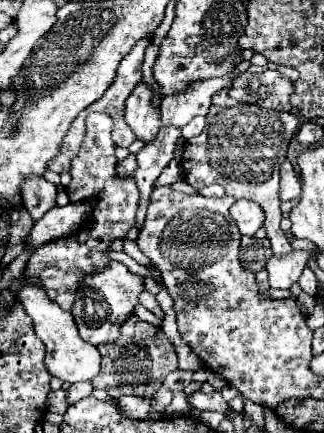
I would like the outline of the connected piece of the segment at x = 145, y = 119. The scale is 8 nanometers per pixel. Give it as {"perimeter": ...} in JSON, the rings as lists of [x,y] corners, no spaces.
{"perimeter":[[[140,78],[140,84],[136,84],[136,90],[132,90],[132,96],[126,100],[124,118],[134,130],[136,138],[142,142],[152,142],[160,130],[160,114],[154,106],[154,98],[156,94],[150,90],[144,78]]]}

